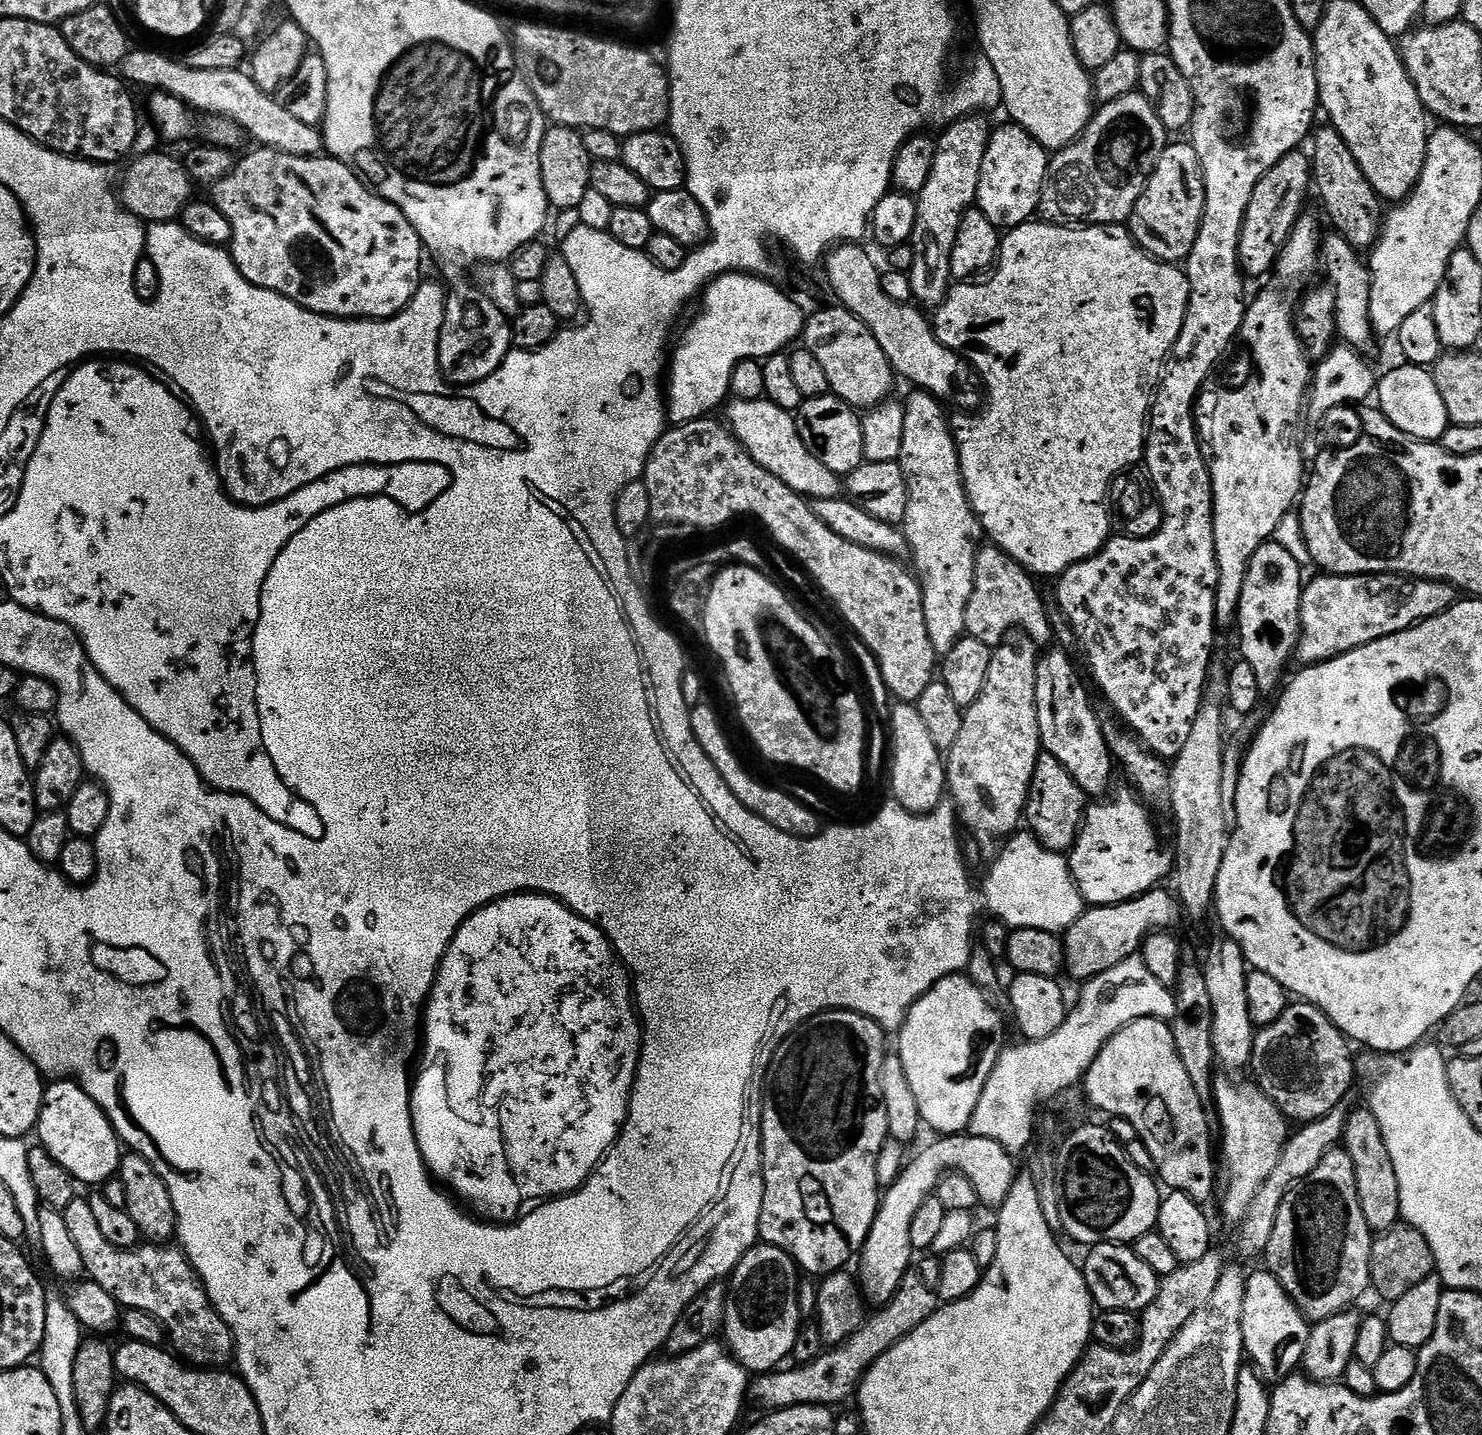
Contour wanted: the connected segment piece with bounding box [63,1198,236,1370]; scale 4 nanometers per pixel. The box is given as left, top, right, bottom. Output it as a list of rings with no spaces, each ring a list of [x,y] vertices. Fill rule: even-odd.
[[[84,1198],[70,1202],[70,1206],[66,1206],[63,1214],[66,1218],[66,1226],[70,1230],[70,1238],[74,1238],[74,1243],[78,1245],[78,1250],[82,1254],[84,1271],[91,1283],[102,1286],[102,1290],[106,1290],[106,1294],[113,1296],[121,1309],[133,1308],[153,1316],[163,1327],[170,1341],[171,1351],[181,1361],[205,1370],[220,1370],[233,1363],[236,1344],[232,1341],[230,1326],[216,1313],[216,1307],[212,1305],[203,1282],[200,1281],[195,1268],[179,1247],[157,1246],[151,1242],[141,1243],[132,1250],[110,1246],[110,1242],[106,1242],[106,1238],[102,1238],[102,1234],[98,1231],[98,1222],[94,1222],[94,1214],[90,1210],[87,1199]]]

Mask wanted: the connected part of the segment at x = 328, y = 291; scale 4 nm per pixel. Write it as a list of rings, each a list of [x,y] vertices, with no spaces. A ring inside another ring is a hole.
[[[263,146],[255,149],[249,156],[240,156],[232,173],[226,178],[222,178],[211,189],[210,199],[212,203],[226,214],[226,219],[230,221],[232,227],[232,242],[230,245],[230,255],[236,264],[236,269],[244,275],[255,288],[265,288],[271,292],[282,294],[290,298],[298,306],[306,310],[316,312],[320,316],[334,316],[337,318],[359,318],[362,320],[389,320],[391,316],[396,316],[414,298],[414,294],[420,289],[422,277],[420,277],[420,252],[422,245],[420,235],[414,230],[414,226],[394,206],[383,196],[370,190],[369,185],[347,164],[335,159],[327,154],[319,156],[295,156],[279,152],[276,148],[266,148]]]

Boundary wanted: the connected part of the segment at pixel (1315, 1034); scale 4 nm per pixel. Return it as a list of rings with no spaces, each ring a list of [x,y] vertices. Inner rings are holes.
[[[1307,1002],[1289,1003],[1288,1009],[1270,1026],[1259,1029],[1252,1042],[1252,1058],[1250,1072],[1253,1072],[1256,1087],[1271,1098],[1280,1107],[1289,1121],[1307,1122],[1317,1120],[1334,1106],[1345,1103],[1348,1091],[1352,1088],[1352,1079],[1356,1076],[1356,1064],[1352,1061],[1350,1041],[1321,1008],[1316,1008]]]

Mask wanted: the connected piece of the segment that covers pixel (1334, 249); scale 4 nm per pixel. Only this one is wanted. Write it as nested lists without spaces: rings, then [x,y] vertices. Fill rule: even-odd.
[[[1339,234],[1331,235],[1323,237],[1322,260],[1326,268],[1328,264],[1329,281],[1327,280],[1327,283],[1336,293],[1336,335],[1347,347],[1355,348],[1361,354],[1369,354],[1368,352],[1375,350],[1375,342],[1377,343],[1372,330],[1372,319],[1368,316],[1370,314],[1369,296],[1372,274],[1368,271],[1367,263],[1363,259],[1360,261],[1361,253],[1354,246],[1350,246],[1350,242],[1346,242],[1346,238],[1342,238]]]

